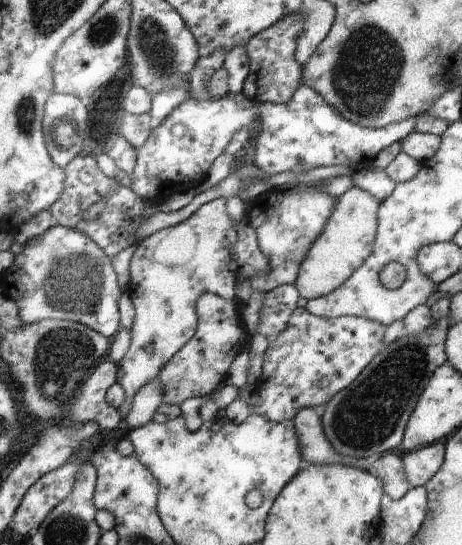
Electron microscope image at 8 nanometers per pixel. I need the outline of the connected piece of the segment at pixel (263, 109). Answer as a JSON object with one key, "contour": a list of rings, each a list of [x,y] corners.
{"contour":[[[302,84],[293,98],[287,105],[273,104],[271,102],[257,102],[257,116],[261,120],[261,131],[257,137],[257,145],[251,154],[255,157],[254,166],[261,169],[265,174],[276,175],[283,172],[308,172],[311,169],[322,166],[337,167],[342,165],[346,167],[359,166],[360,164],[369,165],[374,161],[379,152],[395,142],[403,142],[415,129],[418,117],[405,119],[400,123],[393,123],[387,127],[378,129],[366,129],[359,127],[351,121],[338,115],[335,107],[329,103],[315,89]]]}

